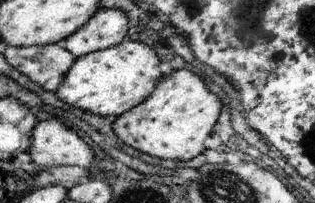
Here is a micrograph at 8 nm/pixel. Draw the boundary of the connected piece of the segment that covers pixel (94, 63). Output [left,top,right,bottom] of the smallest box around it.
[54,41,165,117]

